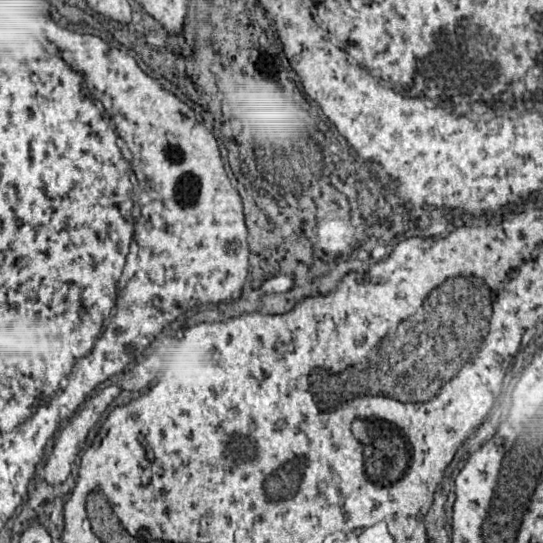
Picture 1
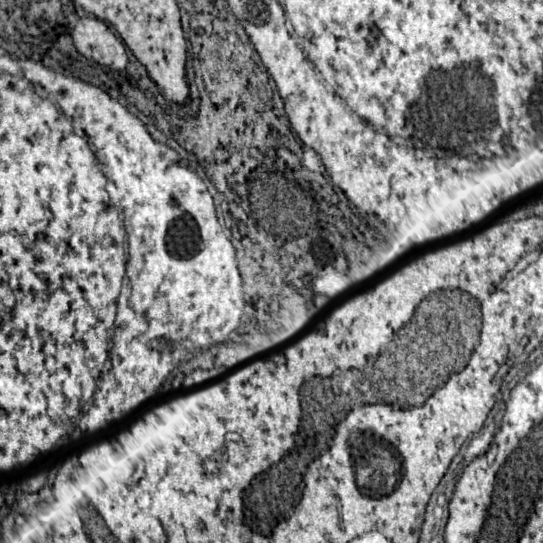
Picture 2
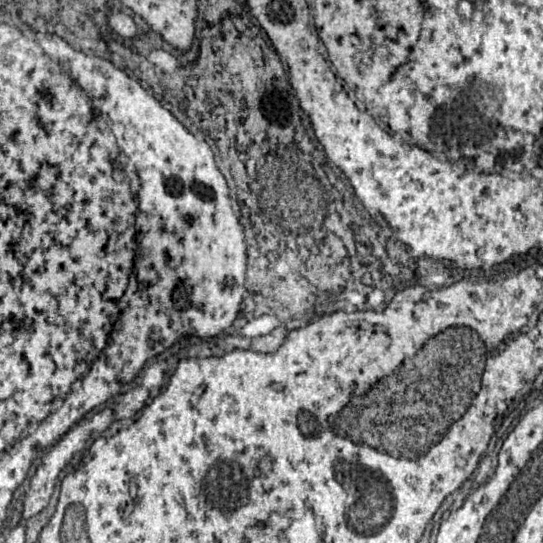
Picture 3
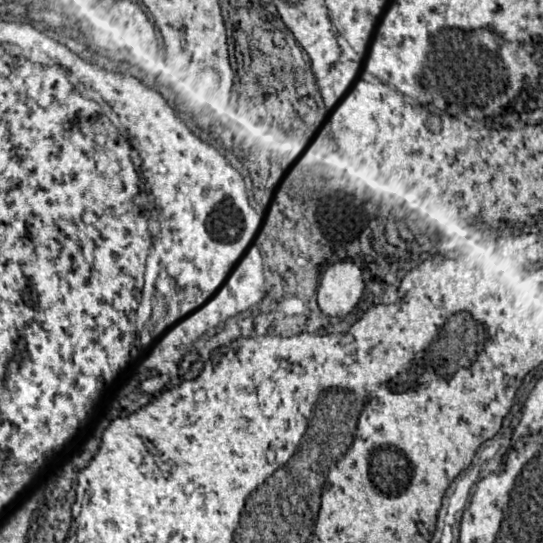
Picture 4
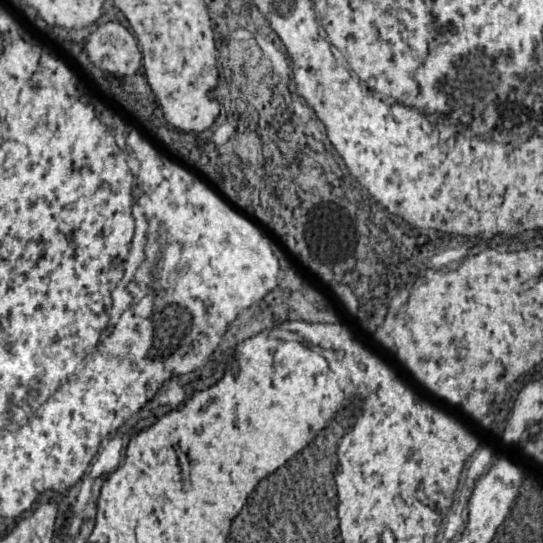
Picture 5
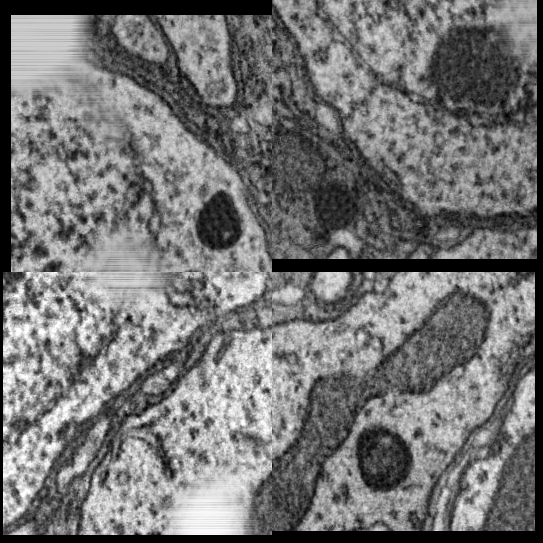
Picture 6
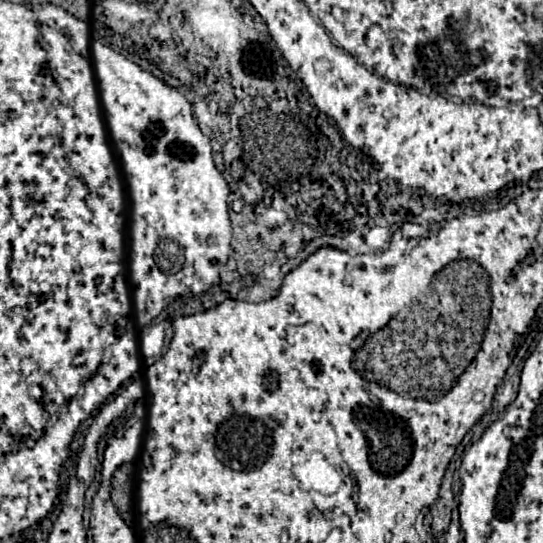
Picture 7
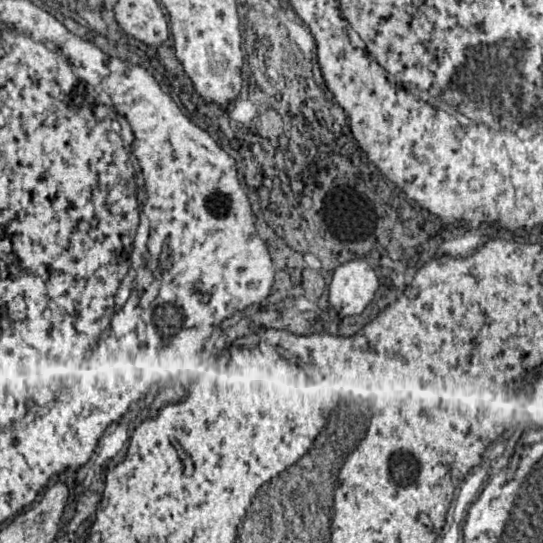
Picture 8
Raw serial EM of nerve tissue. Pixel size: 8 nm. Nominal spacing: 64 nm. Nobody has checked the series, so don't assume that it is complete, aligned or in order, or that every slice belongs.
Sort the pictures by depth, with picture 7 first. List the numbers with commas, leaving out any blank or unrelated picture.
7, 3, 1, 2, 6, 4, 8, 5

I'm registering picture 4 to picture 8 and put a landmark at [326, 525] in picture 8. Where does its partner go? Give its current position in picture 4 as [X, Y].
[314, 529]

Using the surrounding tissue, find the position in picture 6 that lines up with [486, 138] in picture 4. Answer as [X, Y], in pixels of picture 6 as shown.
[491, 134]

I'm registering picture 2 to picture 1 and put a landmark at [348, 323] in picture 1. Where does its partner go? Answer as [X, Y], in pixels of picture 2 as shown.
[338, 329]

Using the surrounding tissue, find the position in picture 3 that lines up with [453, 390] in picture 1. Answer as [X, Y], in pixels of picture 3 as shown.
[439, 443]

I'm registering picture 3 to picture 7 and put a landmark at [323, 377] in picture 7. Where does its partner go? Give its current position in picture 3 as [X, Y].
[309, 429]

